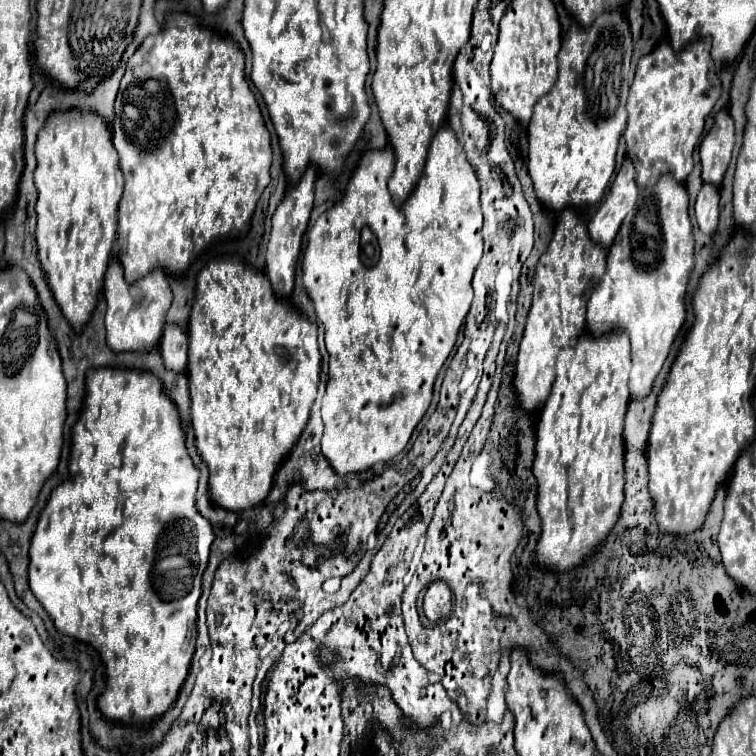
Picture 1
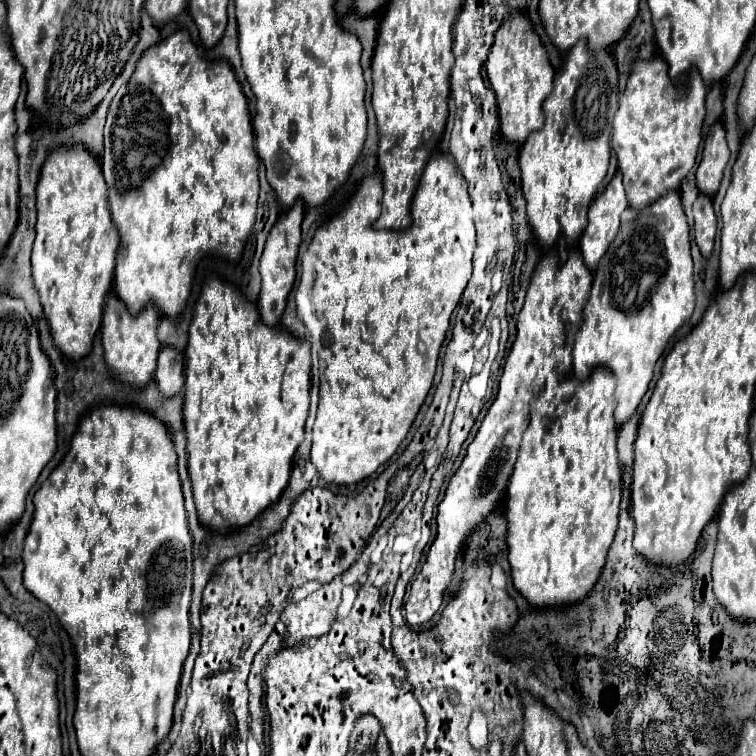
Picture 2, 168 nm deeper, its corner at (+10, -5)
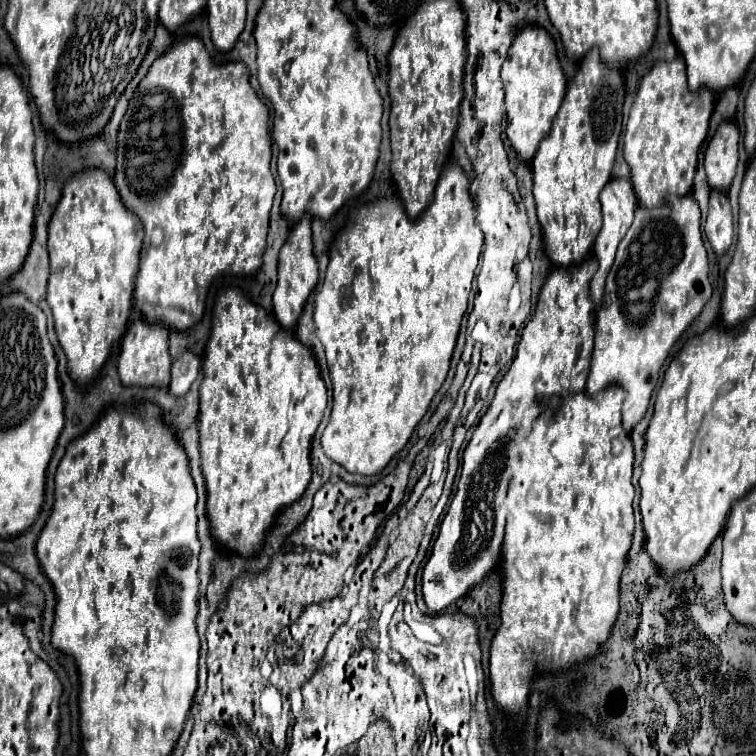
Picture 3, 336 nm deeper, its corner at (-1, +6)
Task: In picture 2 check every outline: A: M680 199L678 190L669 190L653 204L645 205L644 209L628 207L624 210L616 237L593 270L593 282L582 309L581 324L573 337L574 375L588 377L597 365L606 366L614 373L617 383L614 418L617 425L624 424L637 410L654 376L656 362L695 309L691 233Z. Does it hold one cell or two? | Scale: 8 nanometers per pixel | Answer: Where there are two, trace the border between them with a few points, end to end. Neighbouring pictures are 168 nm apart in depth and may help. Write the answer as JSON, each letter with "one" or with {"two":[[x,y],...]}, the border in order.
{"A":"one"}

